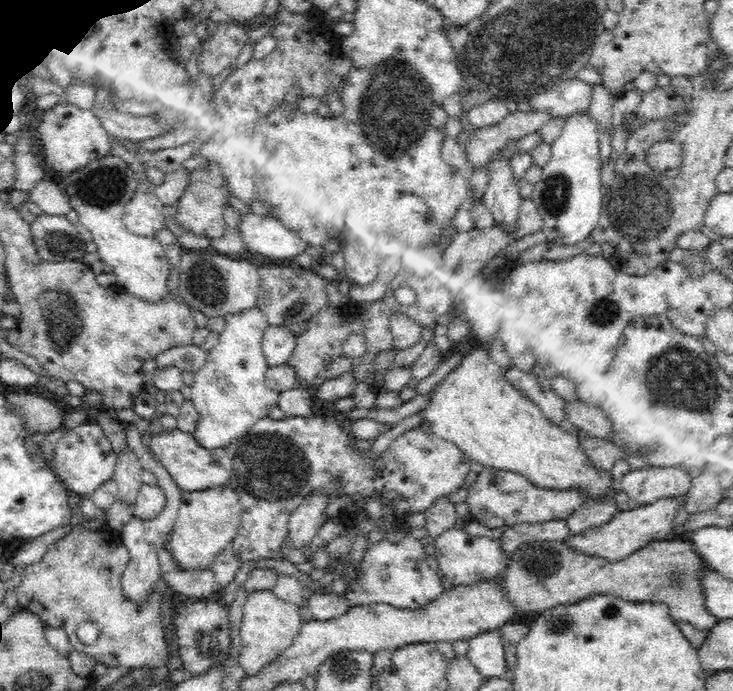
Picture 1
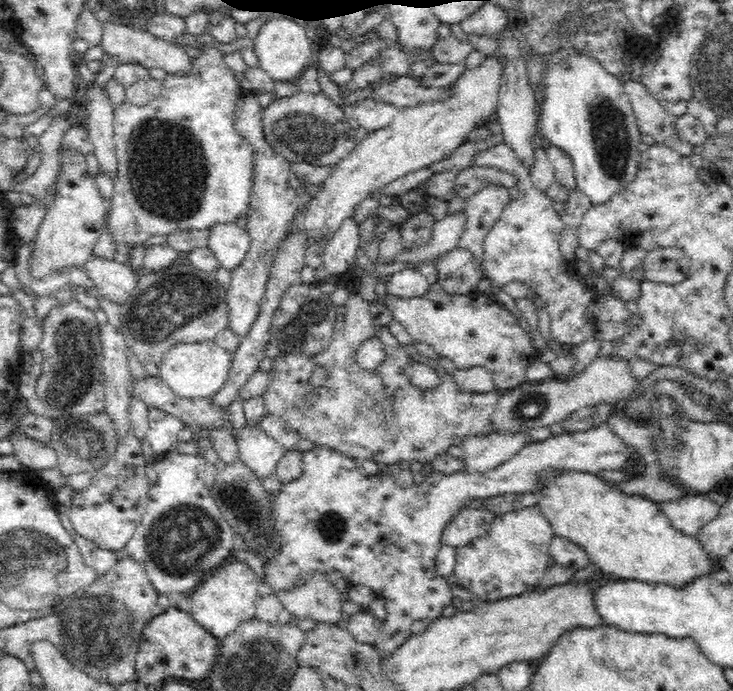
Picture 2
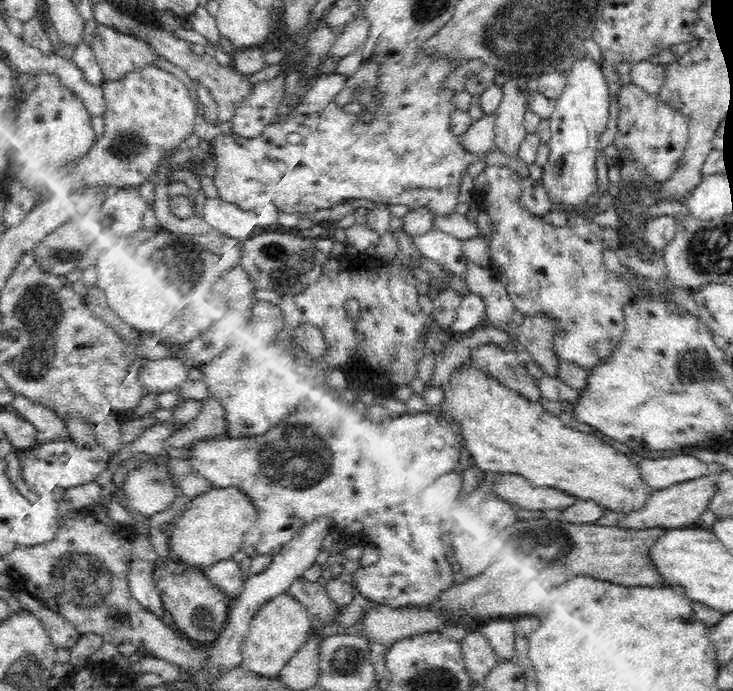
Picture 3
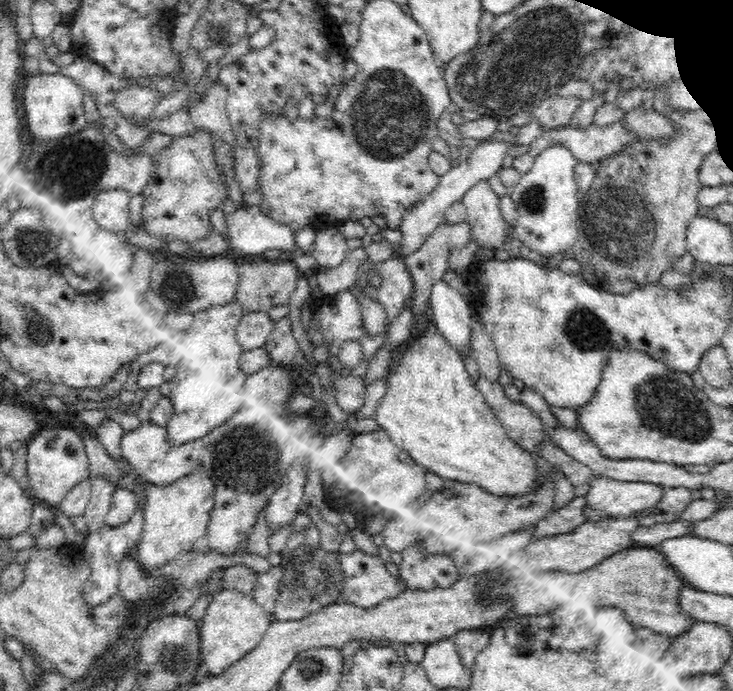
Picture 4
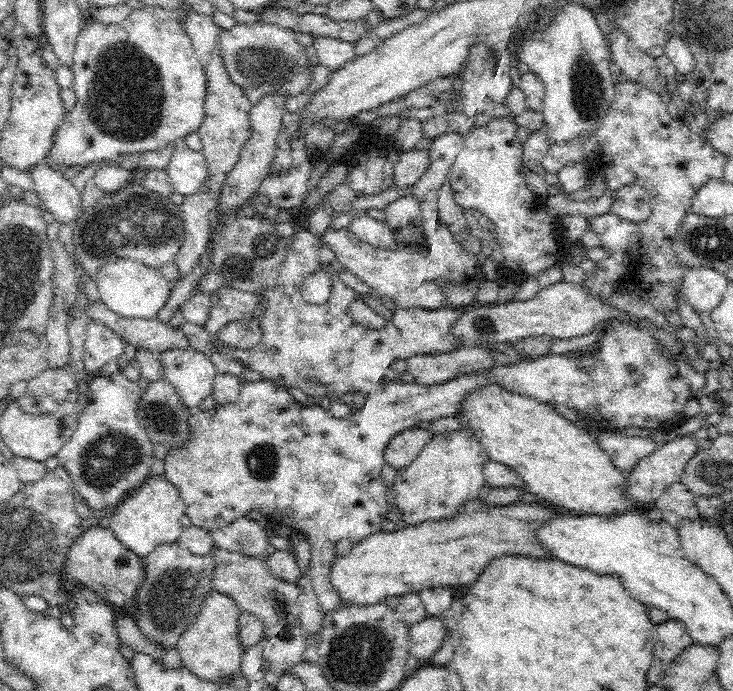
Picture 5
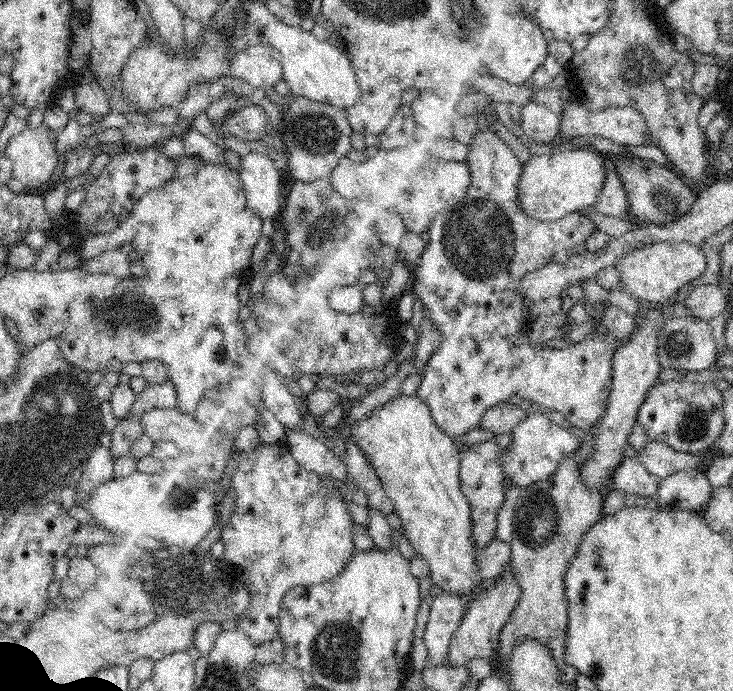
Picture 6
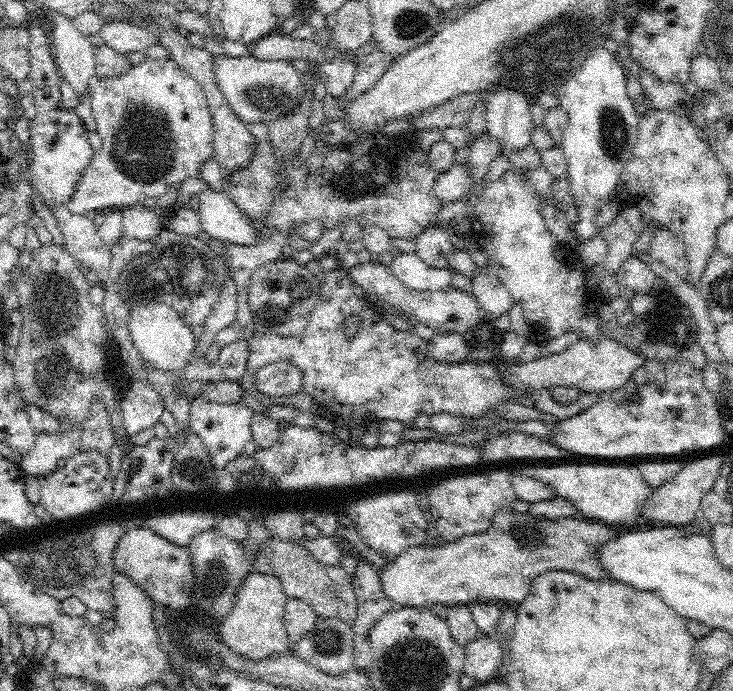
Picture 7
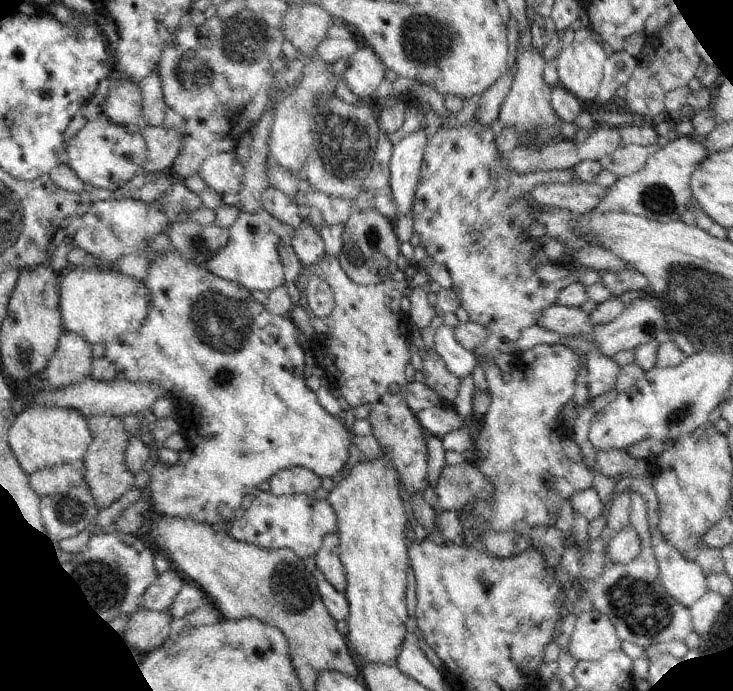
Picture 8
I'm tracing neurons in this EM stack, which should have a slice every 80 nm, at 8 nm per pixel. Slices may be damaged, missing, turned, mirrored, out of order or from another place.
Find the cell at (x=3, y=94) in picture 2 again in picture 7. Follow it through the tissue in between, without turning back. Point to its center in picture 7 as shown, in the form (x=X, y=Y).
(x=12, y=53)

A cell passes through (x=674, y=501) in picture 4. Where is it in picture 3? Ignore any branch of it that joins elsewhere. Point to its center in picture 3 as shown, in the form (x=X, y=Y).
(x=726, y=504)

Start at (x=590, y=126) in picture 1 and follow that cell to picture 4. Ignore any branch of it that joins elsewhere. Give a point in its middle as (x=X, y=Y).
(x=546, y=200)

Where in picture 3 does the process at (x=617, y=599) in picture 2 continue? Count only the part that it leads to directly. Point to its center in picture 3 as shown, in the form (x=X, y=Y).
(x=691, y=560)

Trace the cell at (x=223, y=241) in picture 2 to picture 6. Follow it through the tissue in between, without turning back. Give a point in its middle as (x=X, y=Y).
(x=263, y=186)

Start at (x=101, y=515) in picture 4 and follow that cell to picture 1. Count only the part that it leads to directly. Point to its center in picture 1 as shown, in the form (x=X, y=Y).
(x=128, y=477)

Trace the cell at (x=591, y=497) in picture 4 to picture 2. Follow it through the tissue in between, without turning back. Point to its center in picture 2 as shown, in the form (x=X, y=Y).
(x=688, y=516)

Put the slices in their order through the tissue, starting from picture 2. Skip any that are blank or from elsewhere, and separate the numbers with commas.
2, 5, 7, 8, 3, 6, 1, 4

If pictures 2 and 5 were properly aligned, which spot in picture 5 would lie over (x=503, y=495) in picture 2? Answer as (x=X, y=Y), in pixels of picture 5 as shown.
(x=446, y=416)

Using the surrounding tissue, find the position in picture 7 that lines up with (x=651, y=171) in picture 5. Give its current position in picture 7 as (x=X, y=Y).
(x=681, y=208)

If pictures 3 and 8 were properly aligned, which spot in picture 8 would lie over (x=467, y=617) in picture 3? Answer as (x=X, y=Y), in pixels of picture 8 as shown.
(x=183, y=564)

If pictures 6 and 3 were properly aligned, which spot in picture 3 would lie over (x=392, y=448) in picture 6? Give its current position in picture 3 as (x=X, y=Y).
(x=482, y=396)

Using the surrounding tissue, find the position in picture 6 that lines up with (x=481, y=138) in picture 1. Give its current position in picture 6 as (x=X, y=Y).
(x=140, y=403)

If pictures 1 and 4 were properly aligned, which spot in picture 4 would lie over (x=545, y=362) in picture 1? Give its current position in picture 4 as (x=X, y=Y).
(x=508, y=369)

